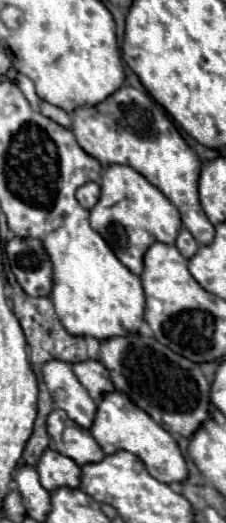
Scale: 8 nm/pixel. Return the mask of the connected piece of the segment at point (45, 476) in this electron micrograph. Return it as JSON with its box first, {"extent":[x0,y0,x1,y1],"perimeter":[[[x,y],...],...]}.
{"extent":[37,448,79,492],"perimeter":[[[47,448],[37,464],[39,472],[39,482],[45,490],[53,492],[57,486],[79,486],[79,474],[77,474],[77,464],[69,458],[59,454],[57,450]]]}

